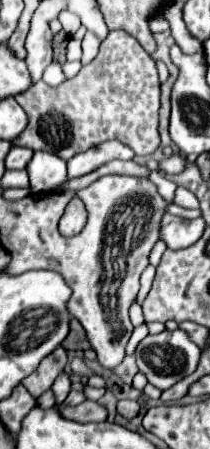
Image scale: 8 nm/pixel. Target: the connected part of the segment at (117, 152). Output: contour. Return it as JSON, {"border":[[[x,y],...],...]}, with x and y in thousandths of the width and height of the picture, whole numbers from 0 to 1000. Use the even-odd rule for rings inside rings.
{"border":[[[519,312],[519,316],[490,316],[481,325],[452,325],[414,339],[386,339],[367,347],[348,347],[329,361],[319,361],[319,374],[329,374],[329,396],[376,396],[395,388],[424,388],[443,379],[462,379],[471,370],[567,352],[567,356],[624,356],[643,347],[643,339],[557,316],[557,312]]]}

